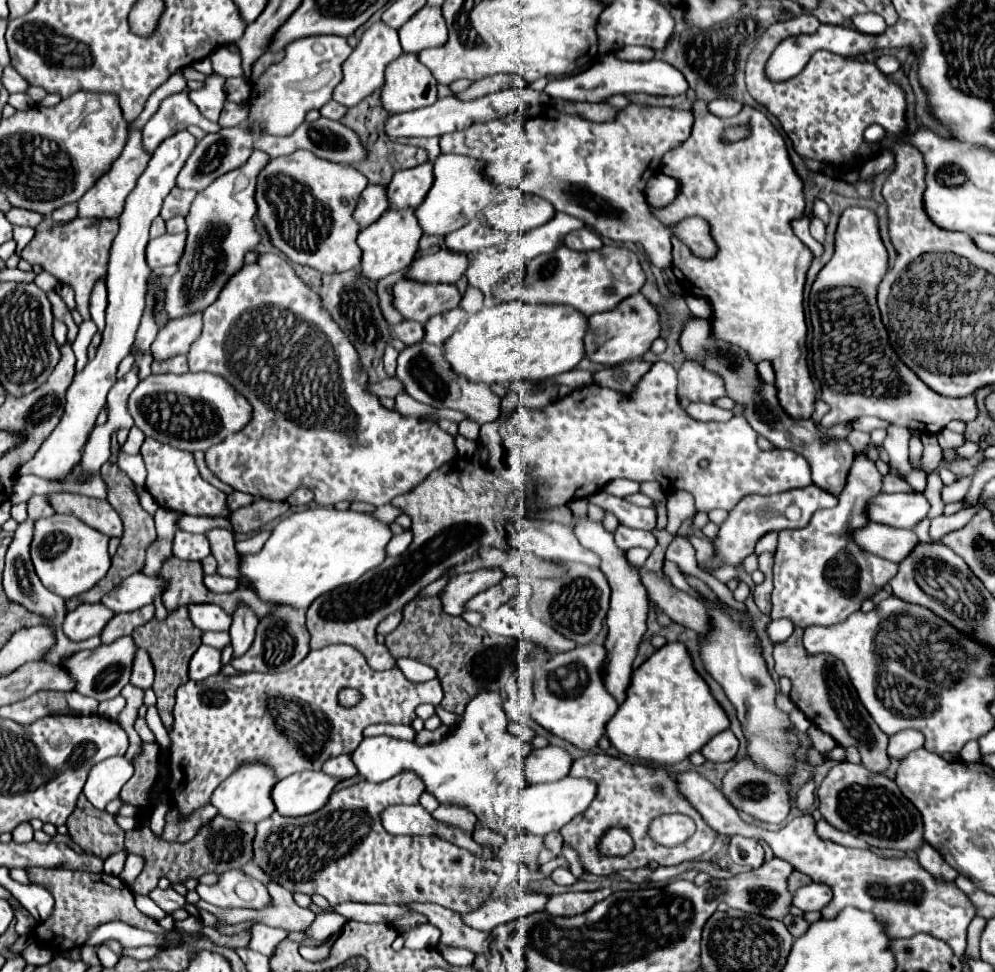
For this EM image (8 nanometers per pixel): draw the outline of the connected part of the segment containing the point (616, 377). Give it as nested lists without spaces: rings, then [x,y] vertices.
[[[631,360],[625,364],[603,368],[603,370],[595,372],[593,380],[599,386],[619,390],[621,394],[631,394],[631,390],[635,390],[639,378],[643,378],[643,374],[647,374],[647,370],[651,370],[651,362]]]

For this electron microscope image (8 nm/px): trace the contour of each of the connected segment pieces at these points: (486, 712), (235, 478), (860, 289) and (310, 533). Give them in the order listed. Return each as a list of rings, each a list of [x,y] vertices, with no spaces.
[[[481,692],[469,702],[461,722],[453,726],[451,734],[437,744],[419,746],[415,742],[405,742],[389,736],[365,738],[353,752],[353,764],[359,776],[369,782],[385,782],[399,772],[413,772],[425,782],[429,794],[433,794],[439,804],[461,806],[477,816],[477,820],[499,834],[509,834],[509,828],[499,822],[493,814],[493,798],[501,784],[511,784],[513,778],[521,778],[521,786],[527,786],[523,778],[523,762],[531,754],[533,744],[527,744],[507,732],[507,716],[501,708],[501,692]]]
[[[261,254],[255,264],[245,264],[227,282],[227,286],[221,290],[217,302],[211,304],[203,312],[203,330],[201,330],[201,336],[195,340],[195,344],[191,344],[191,350],[189,350],[187,358],[189,358],[189,370],[191,372],[215,372],[215,374],[223,376],[253,406],[251,422],[243,430],[239,430],[239,434],[231,434],[223,442],[211,446],[211,450],[205,452],[205,460],[207,460],[209,470],[221,482],[229,484],[233,490],[251,494],[255,498],[263,498],[263,500],[271,500],[271,502],[273,500],[281,502],[281,500],[287,500],[297,488],[309,488],[313,492],[313,496],[315,496],[313,500],[319,506],[333,506],[335,502],[341,502],[341,500],[349,500],[349,502],[361,500],[361,502],[371,502],[375,506],[383,506],[383,504],[391,502],[395,496],[413,490],[433,470],[437,470],[439,466],[443,466],[445,462],[449,462],[457,454],[453,436],[443,432],[437,426],[437,422],[431,422],[431,420],[425,420],[425,418],[411,418],[411,416],[403,416],[403,414],[399,414],[395,410],[387,410],[379,402],[379,398],[367,390],[369,378],[367,378],[367,374],[363,374],[363,364],[359,362],[359,354],[357,354],[355,346],[351,346],[351,340],[347,338],[347,334],[343,334],[343,330],[339,330],[339,326],[327,314],[327,310],[323,310],[321,298],[295,274],[295,270],[289,266],[289,262],[283,260],[277,254]]]
[[[847,208],[839,218],[837,234],[835,234],[835,254],[829,264],[819,272],[813,290],[811,290],[811,324],[813,324],[813,366],[815,376],[821,382],[823,400],[829,404],[829,414],[823,416],[823,426],[833,426],[837,422],[851,422],[859,416],[877,416],[895,426],[909,426],[909,422],[917,424],[933,424],[931,434],[941,432],[951,420],[971,422],[977,418],[979,410],[975,404],[975,396],[965,398],[947,398],[933,392],[919,376],[909,370],[895,350],[889,344],[887,330],[881,322],[881,314],[877,308],[877,286],[887,272],[887,250],[883,246],[879,234],[879,218],[869,208]]]
[[[309,508],[283,518],[275,526],[275,530],[271,532],[269,540],[265,542],[259,554],[241,556],[241,574],[249,584],[255,586],[257,596],[263,602],[289,604],[293,608],[309,608],[311,602],[321,594],[339,588],[343,584],[351,584],[359,580],[365,572],[383,564],[383,560],[387,558],[385,548],[391,538],[393,532],[389,524],[379,522],[371,514],[353,510],[335,510],[335,508]]]

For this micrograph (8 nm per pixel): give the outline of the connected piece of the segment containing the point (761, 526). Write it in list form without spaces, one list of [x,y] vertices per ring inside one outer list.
[[[809,484],[805,488],[795,488],[795,490],[787,490],[781,494],[773,494],[773,496],[759,496],[759,494],[751,494],[747,498],[743,498],[743,502],[739,502],[727,516],[727,520],[719,526],[719,534],[713,540],[715,546],[715,556],[699,566],[703,572],[713,572],[717,570],[721,564],[731,564],[733,568],[737,568],[749,554],[753,554],[755,544],[759,542],[759,538],[763,534],[769,532],[781,532],[785,528],[803,528],[809,524],[811,516],[821,510],[821,508],[833,508],[837,506],[837,496],[815,486]]]

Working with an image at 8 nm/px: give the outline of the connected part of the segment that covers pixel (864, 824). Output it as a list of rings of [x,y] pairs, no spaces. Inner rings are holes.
[[[837,762],[819,790],[819,810],[837,830],[849,832],[869,846],[917,850],[923,842],[923,822],[917,808],[901,794],[899,786],[885,774],[871,774],[863,764]]]

